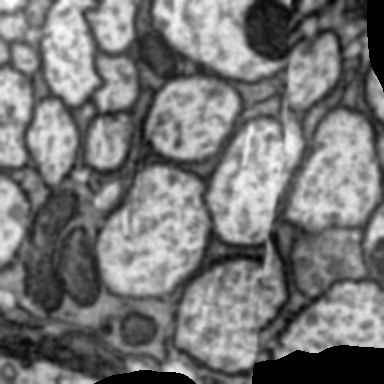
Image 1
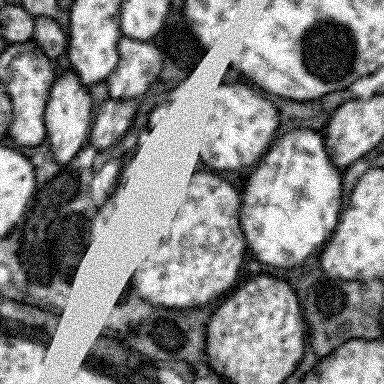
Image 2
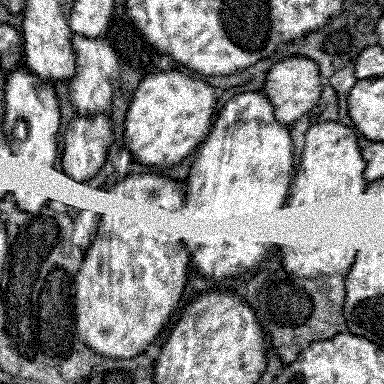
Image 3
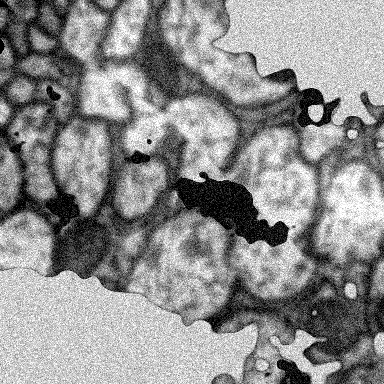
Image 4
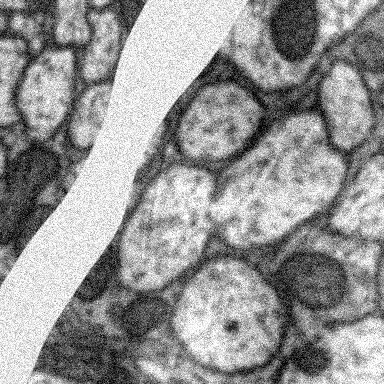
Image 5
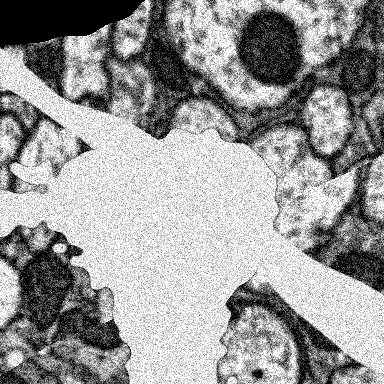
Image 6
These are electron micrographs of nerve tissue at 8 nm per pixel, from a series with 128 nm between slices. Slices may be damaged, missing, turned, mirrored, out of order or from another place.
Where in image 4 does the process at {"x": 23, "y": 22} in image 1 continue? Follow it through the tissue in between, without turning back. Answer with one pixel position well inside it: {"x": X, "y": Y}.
{"x": 37, "y": 66}

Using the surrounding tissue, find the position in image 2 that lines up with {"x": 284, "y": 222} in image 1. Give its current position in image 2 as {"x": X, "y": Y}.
{"x": 310, "y": 282}

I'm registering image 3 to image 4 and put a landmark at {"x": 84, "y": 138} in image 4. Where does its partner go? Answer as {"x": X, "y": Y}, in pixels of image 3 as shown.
{"x": 32, "y": 81}

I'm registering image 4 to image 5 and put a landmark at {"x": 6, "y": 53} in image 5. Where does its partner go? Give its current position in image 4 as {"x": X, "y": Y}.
{"x": 33, "y": 115}

